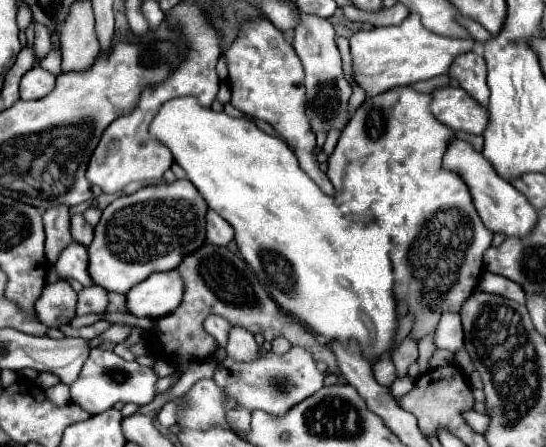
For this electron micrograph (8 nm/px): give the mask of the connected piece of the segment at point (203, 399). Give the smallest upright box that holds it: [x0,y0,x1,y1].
[178,379,234,429]

